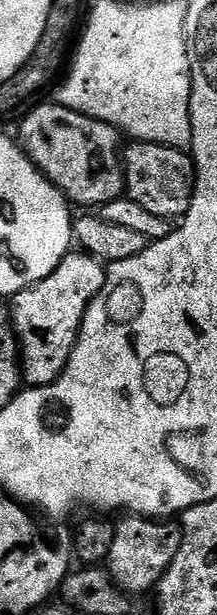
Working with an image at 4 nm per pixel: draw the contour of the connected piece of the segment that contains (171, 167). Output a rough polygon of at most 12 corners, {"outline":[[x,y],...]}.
{"outline":[[133,141],[123,149],[125,193],[180,219],[197,166],[184,149]]}

